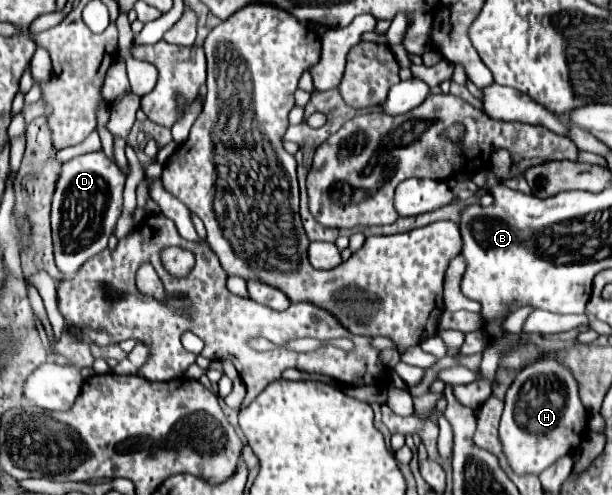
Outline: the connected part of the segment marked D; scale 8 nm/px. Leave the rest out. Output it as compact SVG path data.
M104 152L76 156L62 166L52 200L52 238L56 266L64 278L74 276L80 264L108 246L108 236L114 232L122 212L124 180L126 174Z

